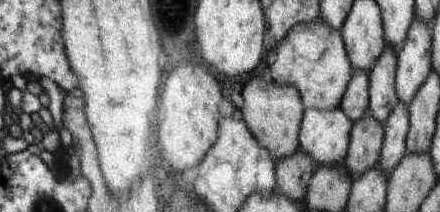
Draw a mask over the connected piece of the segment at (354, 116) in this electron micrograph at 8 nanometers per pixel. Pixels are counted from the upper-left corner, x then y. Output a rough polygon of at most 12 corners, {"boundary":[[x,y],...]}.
{"boundary":[[369,71],[354,72],[339,107],[353,122],[369,108]]}

